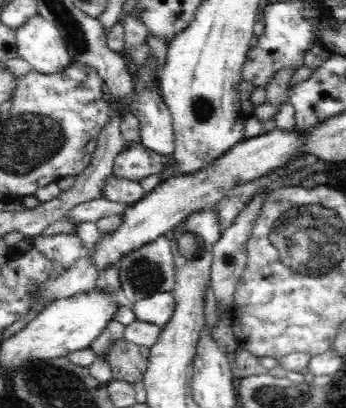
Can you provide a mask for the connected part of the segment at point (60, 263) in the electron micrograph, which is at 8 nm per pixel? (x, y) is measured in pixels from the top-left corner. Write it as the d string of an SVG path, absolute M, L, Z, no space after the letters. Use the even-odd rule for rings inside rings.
M60 233L59 235L38 235L30 239L34 248L59 269L70 267L78 261L85 252L82 240L75 233Z

